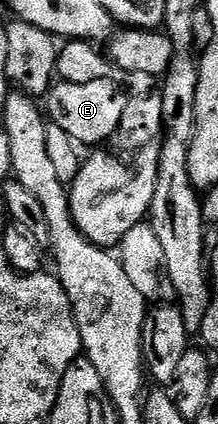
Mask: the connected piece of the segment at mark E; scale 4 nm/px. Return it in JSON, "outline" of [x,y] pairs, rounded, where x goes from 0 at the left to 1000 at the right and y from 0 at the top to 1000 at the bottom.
{"outline":[[[440,179],[404,198],[330,198],[266,189],[202,226],[202,259],[225,285],[294,302],[294,311],[312,311],[344,340],[376,342],[381,335],[394,344],[431,344],[445,335],[486,335],[537,318],[550,274],[569,274],[583,238],[587,222],[532,196],[500,193],[468,179]]]}

